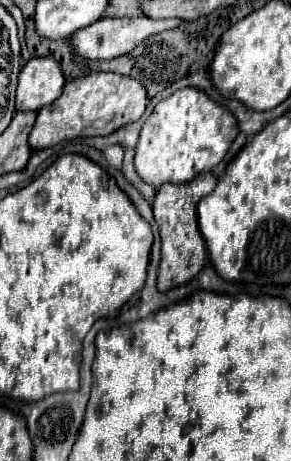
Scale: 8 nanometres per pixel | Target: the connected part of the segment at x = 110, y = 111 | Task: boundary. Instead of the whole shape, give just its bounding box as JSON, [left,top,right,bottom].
[29,73,147,151]

